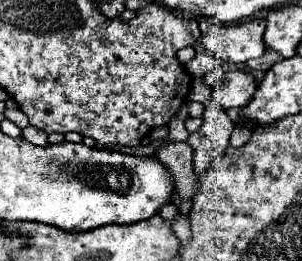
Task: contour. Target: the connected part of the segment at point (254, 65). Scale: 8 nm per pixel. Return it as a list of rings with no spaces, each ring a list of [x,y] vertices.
[[[266,49],[266,51],[264,51],[264,55],[262,55],[260,59],[252,59],[252,61],[248,61],[248,67],[250,67],[250,69],[268,71],[274,63],[278,63],[278,61],[282,61],[282,59],[284,59],[284,57],[282,57],[280,53],[272,51],[272,49]]]

